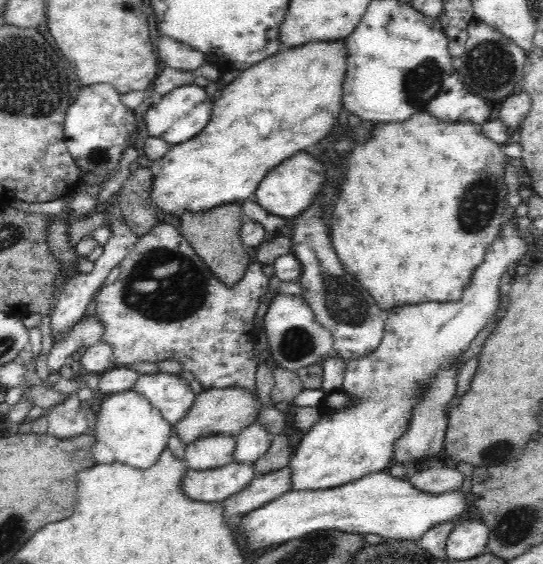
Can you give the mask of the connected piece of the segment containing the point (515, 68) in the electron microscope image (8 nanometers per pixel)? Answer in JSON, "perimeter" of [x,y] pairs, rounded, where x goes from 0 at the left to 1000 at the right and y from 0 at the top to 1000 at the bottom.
{"perimeter":[[[873,32],[860,43],[860,73],[856,90],[845,101],[849,115],[842,119],[842,131],[862,165],[882,174],[893,172],[901,179],[923,179],[930,172],[954,167],[959,158],[959,140],[967,131],[971,90],[954,83],[932,62],[897,44],[882,32]]]}

